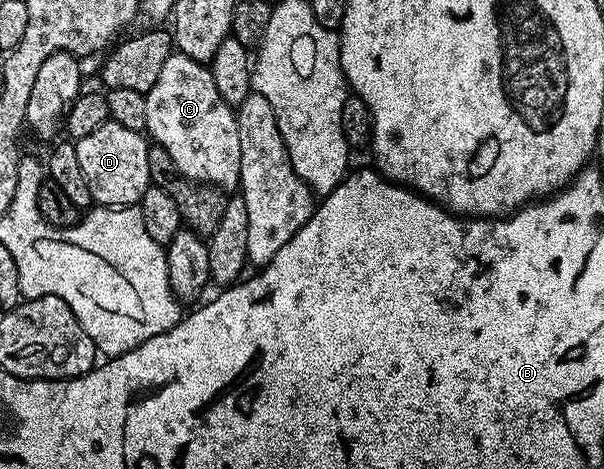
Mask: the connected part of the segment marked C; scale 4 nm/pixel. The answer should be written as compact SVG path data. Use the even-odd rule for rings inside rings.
M173 53L158 81L145 94L146 131L151 142L166 149L170 161L188 179L210 183L225 193L239 188L242 169L242 141L238 137L236 112L218 93L211 70L190 57Z

